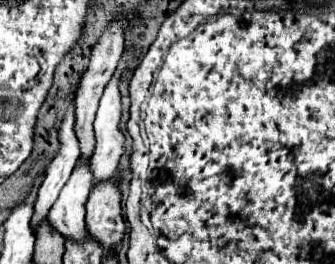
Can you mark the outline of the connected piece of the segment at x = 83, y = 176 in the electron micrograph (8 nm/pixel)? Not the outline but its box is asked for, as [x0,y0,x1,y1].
[48,162,92,244]

